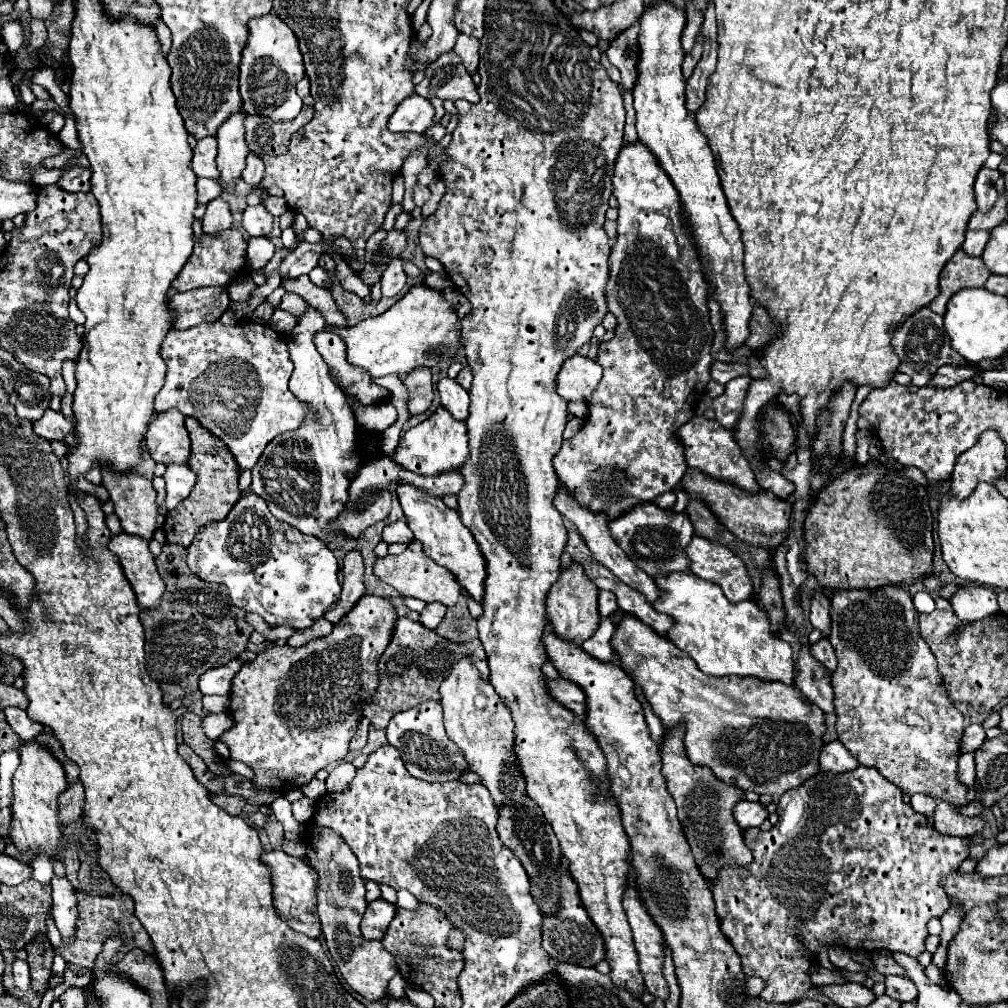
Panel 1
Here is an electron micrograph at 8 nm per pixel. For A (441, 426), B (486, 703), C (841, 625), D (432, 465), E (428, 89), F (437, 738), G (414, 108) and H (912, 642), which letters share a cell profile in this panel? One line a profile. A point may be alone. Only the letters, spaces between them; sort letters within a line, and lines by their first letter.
A D
B
C H
E
F
G

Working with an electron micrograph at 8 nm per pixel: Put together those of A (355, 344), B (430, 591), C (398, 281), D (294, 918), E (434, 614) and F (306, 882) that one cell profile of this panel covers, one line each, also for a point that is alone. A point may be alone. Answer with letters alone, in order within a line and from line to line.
A
B
C
D F
E

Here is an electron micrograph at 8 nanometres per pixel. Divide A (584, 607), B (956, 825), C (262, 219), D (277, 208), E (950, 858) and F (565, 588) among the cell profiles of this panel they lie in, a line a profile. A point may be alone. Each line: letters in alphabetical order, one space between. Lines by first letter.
A F
B
C
D
E

